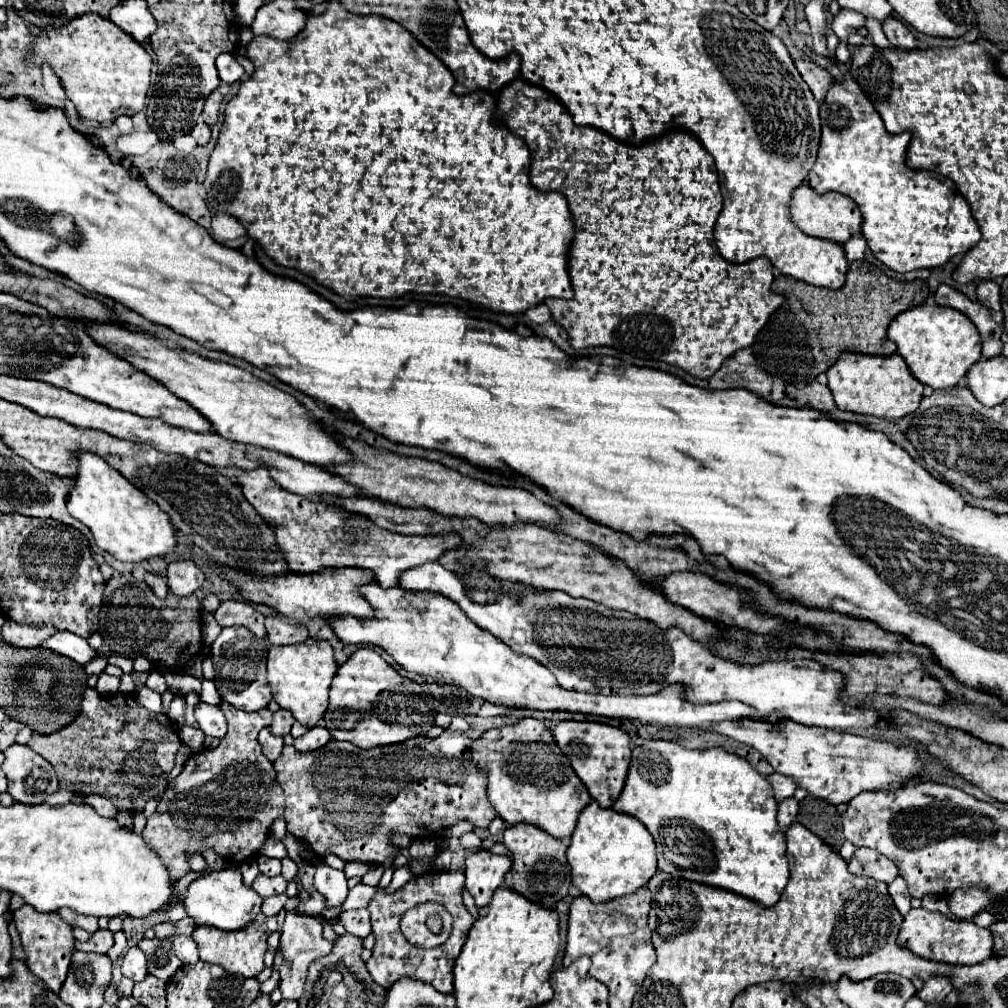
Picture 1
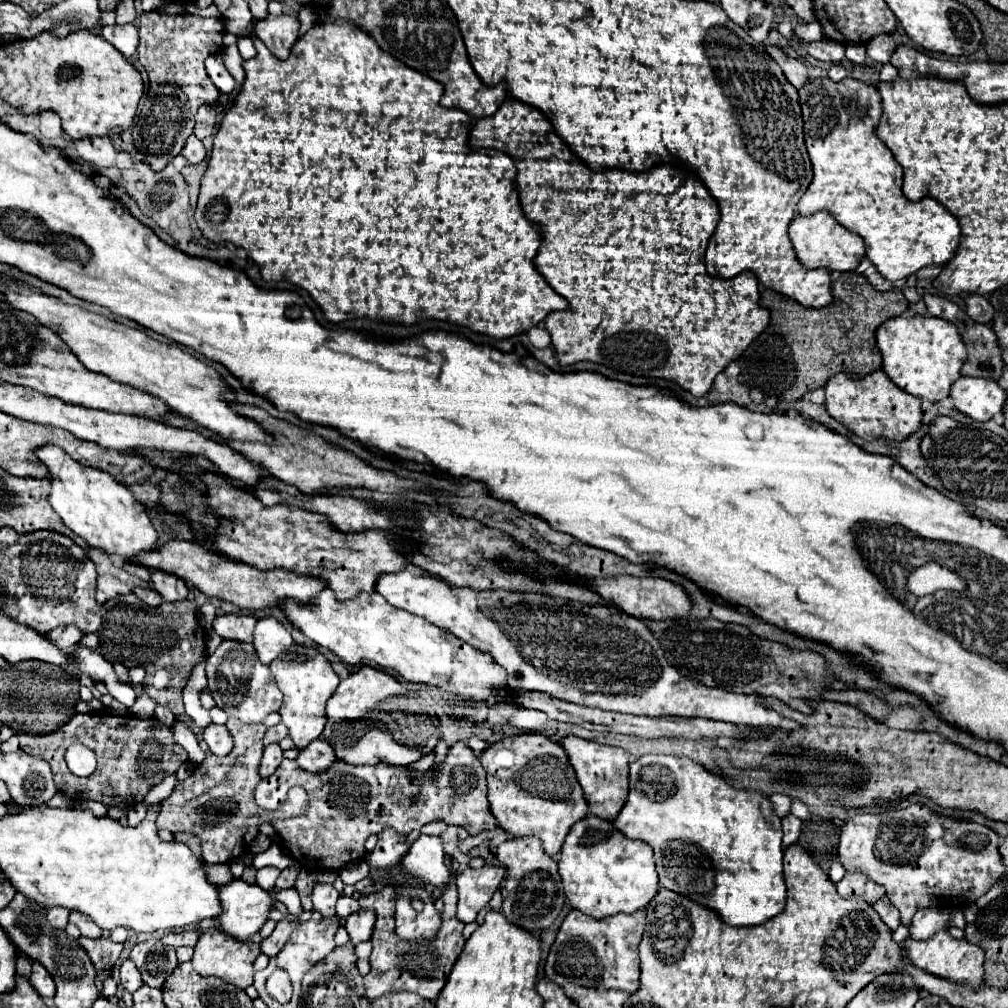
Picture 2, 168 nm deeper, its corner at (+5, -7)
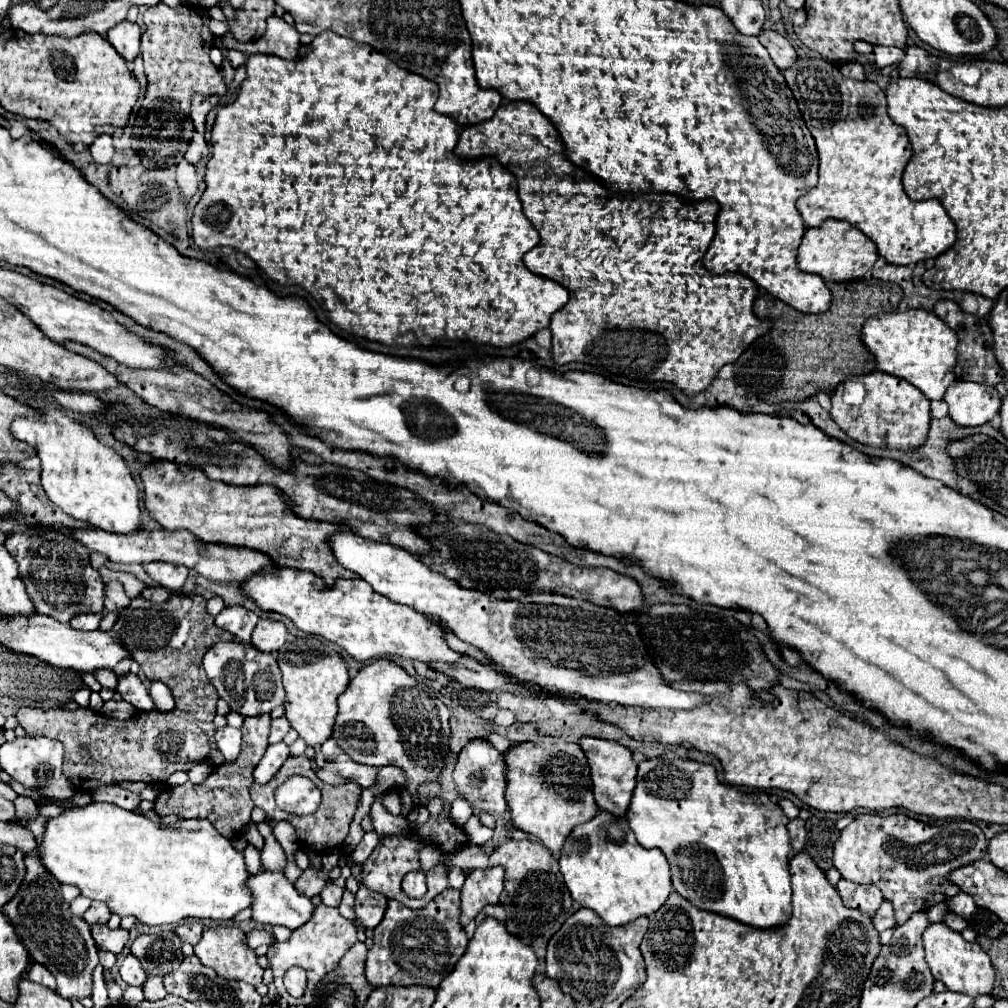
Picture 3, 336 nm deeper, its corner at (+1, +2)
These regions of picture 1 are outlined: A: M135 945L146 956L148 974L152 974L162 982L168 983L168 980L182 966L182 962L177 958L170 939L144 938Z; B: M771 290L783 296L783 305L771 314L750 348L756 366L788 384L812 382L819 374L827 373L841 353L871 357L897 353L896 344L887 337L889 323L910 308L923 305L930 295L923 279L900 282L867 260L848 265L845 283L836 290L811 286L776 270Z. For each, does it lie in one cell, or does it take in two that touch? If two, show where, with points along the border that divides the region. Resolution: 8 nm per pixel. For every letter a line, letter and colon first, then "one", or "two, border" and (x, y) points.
A: one
B: one

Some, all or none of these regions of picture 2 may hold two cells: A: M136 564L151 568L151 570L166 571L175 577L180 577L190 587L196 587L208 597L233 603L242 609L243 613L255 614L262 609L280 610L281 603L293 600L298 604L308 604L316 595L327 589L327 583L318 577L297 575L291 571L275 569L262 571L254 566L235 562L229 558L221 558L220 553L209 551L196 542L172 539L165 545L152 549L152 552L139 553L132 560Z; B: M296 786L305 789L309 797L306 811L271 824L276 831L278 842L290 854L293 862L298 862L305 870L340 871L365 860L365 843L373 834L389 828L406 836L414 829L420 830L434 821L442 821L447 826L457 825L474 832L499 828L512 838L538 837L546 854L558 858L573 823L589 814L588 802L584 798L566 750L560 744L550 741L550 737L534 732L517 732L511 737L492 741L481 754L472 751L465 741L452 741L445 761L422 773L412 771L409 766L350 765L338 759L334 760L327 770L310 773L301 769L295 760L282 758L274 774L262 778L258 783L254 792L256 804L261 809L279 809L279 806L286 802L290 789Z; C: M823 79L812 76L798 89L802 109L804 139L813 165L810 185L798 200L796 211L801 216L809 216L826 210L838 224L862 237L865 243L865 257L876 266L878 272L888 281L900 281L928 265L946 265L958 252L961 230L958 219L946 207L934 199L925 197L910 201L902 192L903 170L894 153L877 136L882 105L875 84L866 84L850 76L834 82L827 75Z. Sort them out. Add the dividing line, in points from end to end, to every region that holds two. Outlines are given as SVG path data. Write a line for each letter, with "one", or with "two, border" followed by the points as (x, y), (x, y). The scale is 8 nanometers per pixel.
A: one
B: two, border (479, 754), (479, 762), (486, 775), (486, 797), (489, 811), (495, 819), (497, 827)
C: one

